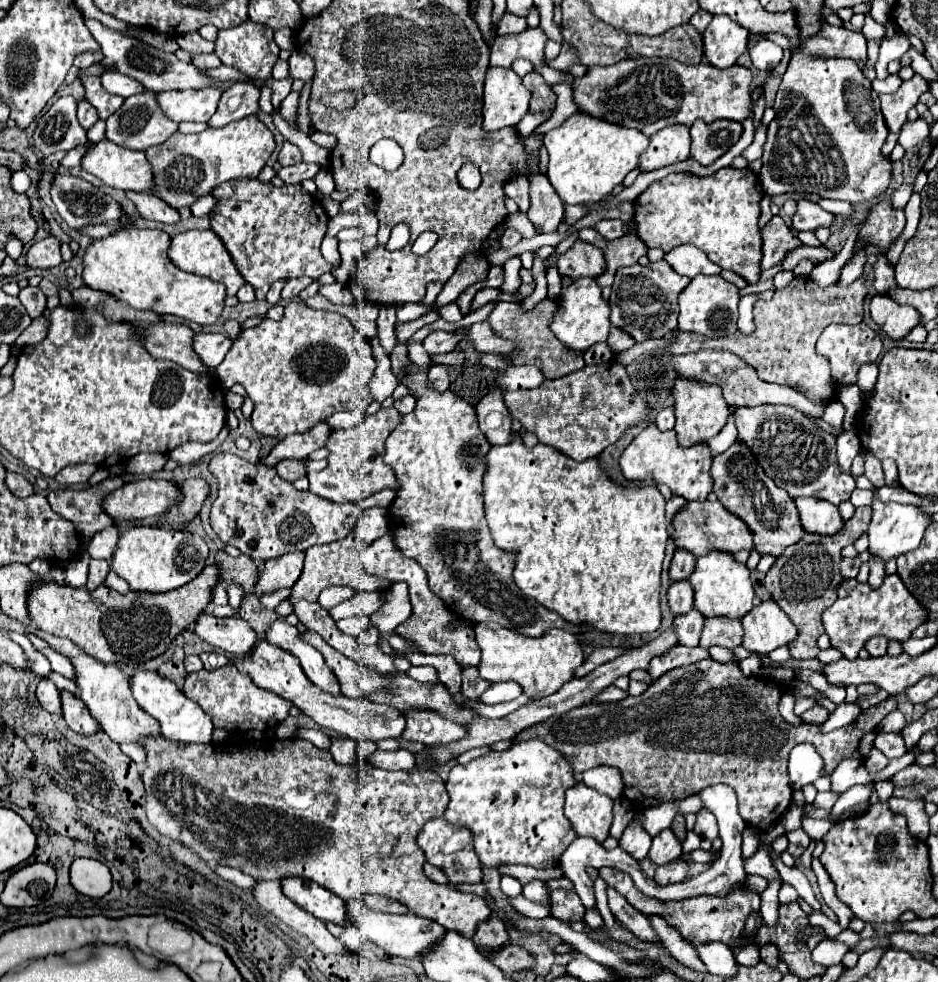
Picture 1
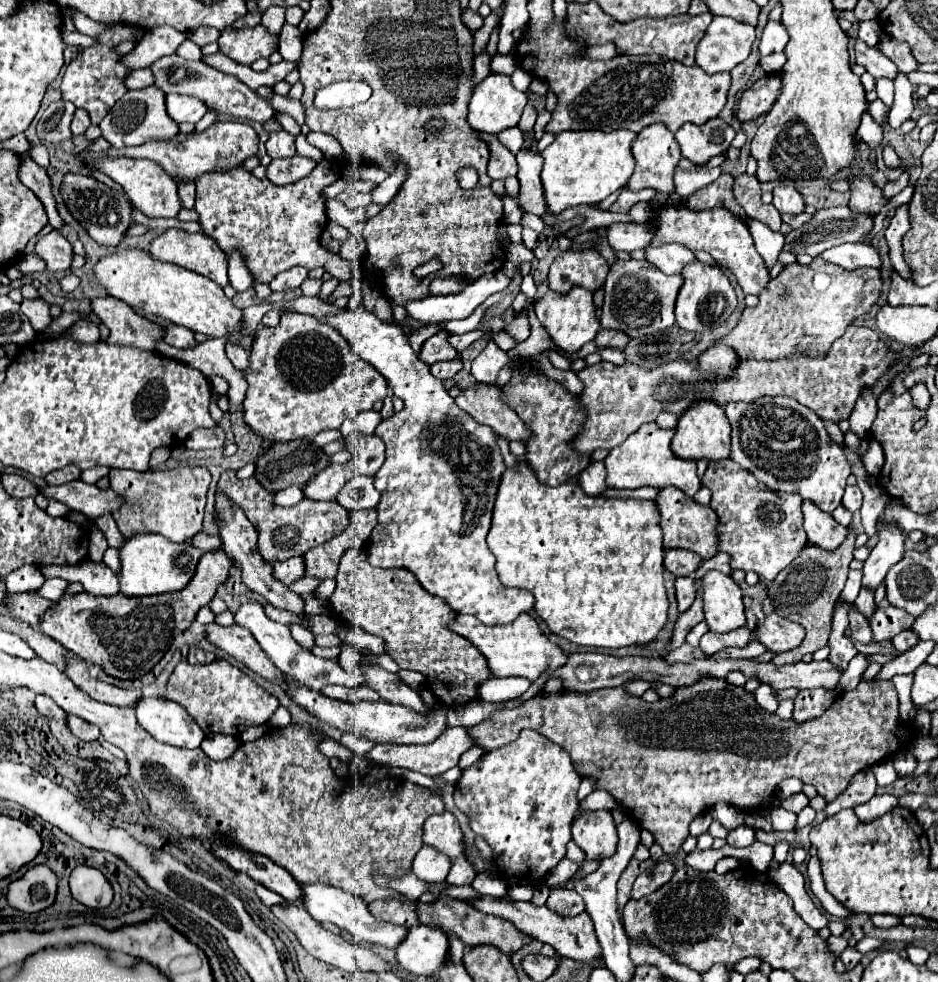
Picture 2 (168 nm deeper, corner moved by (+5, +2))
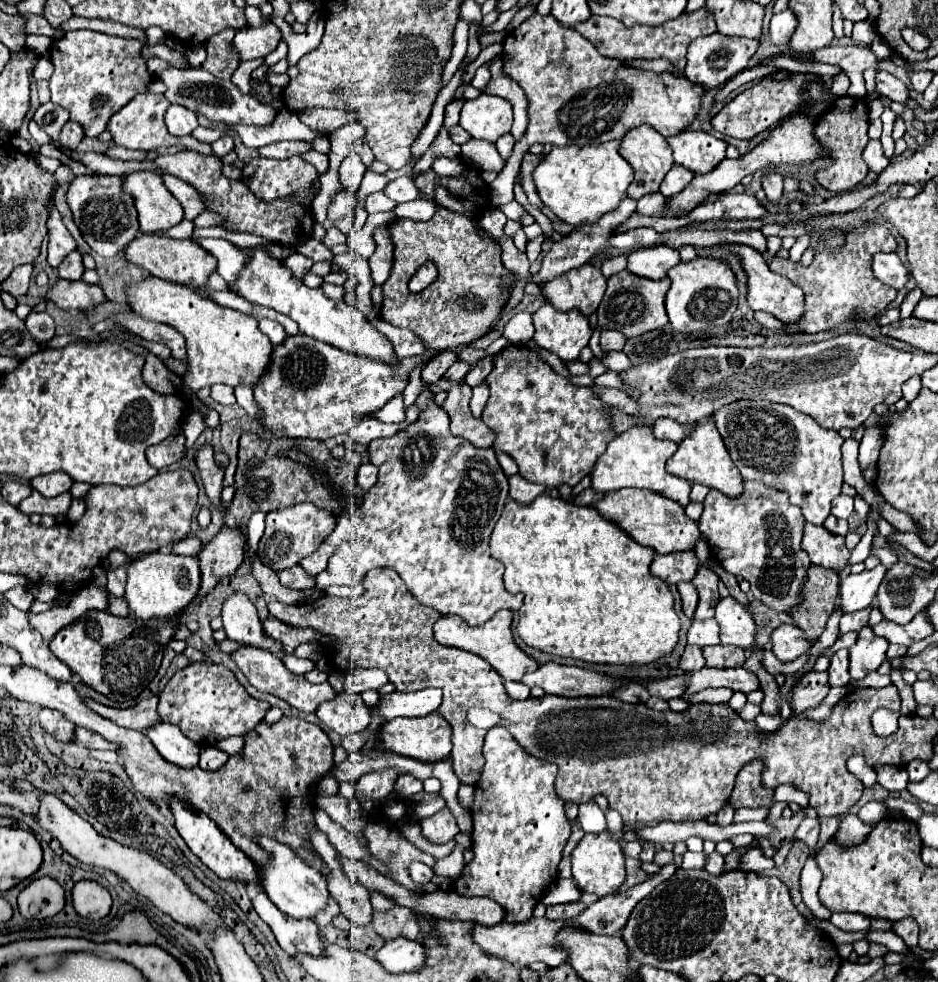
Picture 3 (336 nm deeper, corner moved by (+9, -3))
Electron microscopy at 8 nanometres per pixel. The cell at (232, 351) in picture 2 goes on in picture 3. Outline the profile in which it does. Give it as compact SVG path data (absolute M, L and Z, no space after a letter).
M237 385L235 387L235 397L237 397L237 403L251 415L251 417L257 417L257 405L255 405L255 399L253 399L253 387L251 385Z

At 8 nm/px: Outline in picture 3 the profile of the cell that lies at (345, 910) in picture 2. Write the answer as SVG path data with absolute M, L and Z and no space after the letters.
M257 837L257 841L273 855L273 859L265 867L261 867L261 887L269 895L269 899L293 919L315 919L319 913L323 913L329 903L329 889L321 873L303 863L303 859L299 859L291 847L285 847L269 837Z

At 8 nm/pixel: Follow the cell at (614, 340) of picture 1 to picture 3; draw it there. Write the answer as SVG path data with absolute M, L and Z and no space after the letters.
M601 331L601 349L603 351L621 351L625 345L625 335L617 331Z

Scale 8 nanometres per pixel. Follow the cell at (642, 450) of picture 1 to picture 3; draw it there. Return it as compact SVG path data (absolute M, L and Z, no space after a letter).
M631 427L623 435L617 435L613 443L607 445L607 451L597 459L593 471L591 471L591 487L601 493L617 491L623 487L635 487L635 489L651 489L657 491L679 505L689 503L689 491L691 483L671 475L665 471L665 461L677 451L677 443L673 441L661 441L653 435L653 429L649 427Z

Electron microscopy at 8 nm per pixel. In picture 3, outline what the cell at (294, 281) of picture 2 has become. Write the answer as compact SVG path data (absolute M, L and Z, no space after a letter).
M293 253L293 255L289 255L289 257L283 261L283 265L293 271L293 277L295 277L295 279L303 279L303 275L311 269L313 261L311 261L309 257L301 255L301 253Z

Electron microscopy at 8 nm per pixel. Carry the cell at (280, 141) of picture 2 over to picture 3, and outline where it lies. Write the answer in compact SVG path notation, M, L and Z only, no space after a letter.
M275 141L259 149L259 155L265 159L289 159L303 151L311 149L307 141Z

